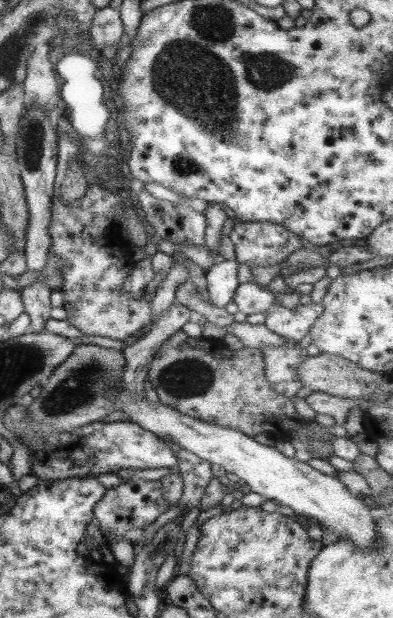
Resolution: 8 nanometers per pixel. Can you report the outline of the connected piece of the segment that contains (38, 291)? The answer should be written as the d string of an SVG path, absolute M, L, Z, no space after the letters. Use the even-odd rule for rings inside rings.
M40 281L19 289L23 311L29 316L29 325L25 328L26 333L34 334L43 329L44 323L50 318L51 304L49 295L52 290L48 289Z

